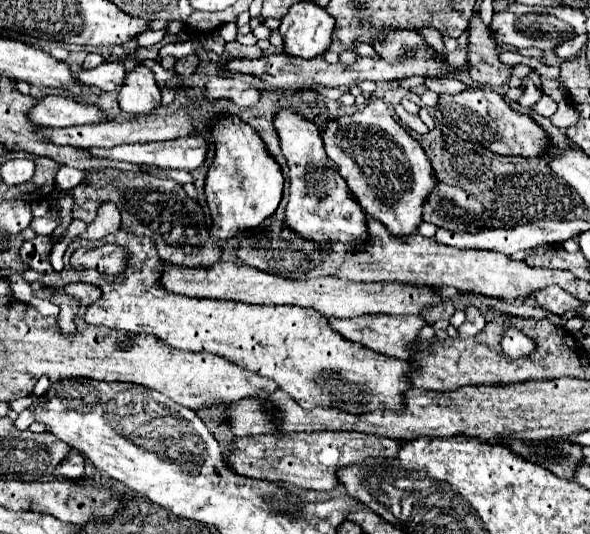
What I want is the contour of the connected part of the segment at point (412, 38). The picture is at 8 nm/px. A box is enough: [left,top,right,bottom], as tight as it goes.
[370,29,426,61]

